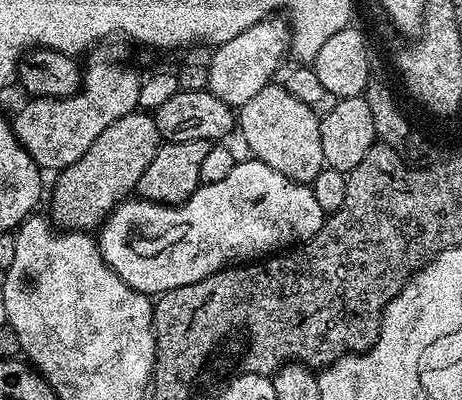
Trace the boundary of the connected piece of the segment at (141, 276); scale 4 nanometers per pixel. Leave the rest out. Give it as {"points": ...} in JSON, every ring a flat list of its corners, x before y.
{"points":[[253,158,239,159,234,168,224,178,224,182,212,182,211,184,199,184,198,189,186,199,183,204,157,204,151,200,141,198,127,198,114,207,114,211,106,217,104,223,97,229,96,243,104,262,109,268,114,269,116,275,128,286,135,288,137,292,145,292,147,296,154,298,163,292,171,292,180,286,192,286,192,282,200,282,200,278,208,278,214,272,227,266,237,265,239,262,250,262,255,258,265,257,267,254,277,253,279,250,289,249,304,240,310,240,320,230,324,219,324,213,320,202,316,202,313,187,298,184,288,179,284,174,276,174,272,166,264,166,264,162]]}

